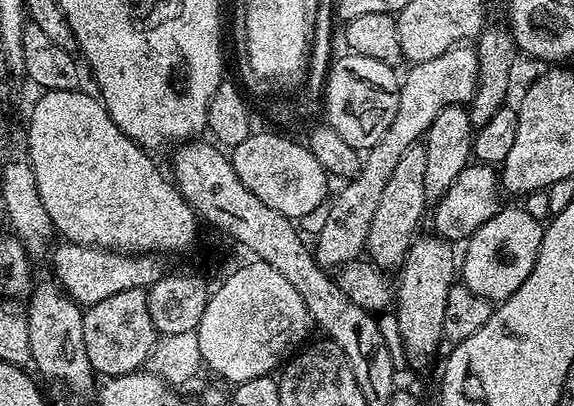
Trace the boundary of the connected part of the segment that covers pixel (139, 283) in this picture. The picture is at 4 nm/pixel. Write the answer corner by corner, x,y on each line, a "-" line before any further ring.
57,244
51,250
51,261
56,268
55,280
60,282
65,293
81,307
102,303
102,299
110,299
110,295
118,295
120,291
153,285
166,273
166,268
160,262
163,260
157,259
152,253
117,253
115,249
98,249
94,245

